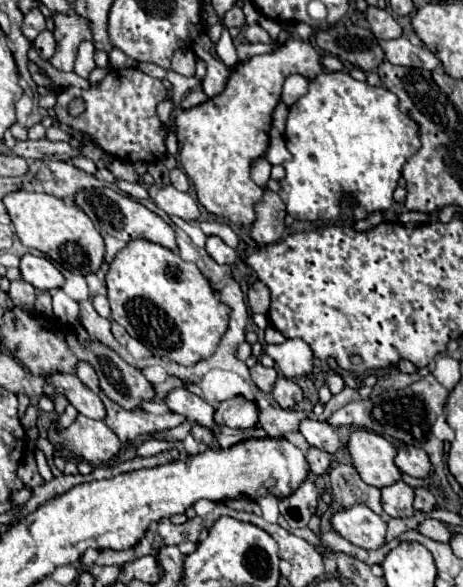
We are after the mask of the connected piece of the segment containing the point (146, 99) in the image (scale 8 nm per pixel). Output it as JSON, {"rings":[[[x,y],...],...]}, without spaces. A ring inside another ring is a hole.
{"rings":[[[125,68],[125,70],[111,70],[105,80],[95,88],[79,90],[79,88],[65,88],[57,94],[55,114],[61,124],[67,124],[75,130],[81,130],[95,138],[99,146],[121,160],[127,162],[157,162],[165,156],[165,136],[167,128],[155,114],[155,108],[161,100],[167,98],[167,90],[161,80],[147,76],[139,68]],[[75,98],[83,98],[85,112],[79,116],[69,114],[69,104]]]}

